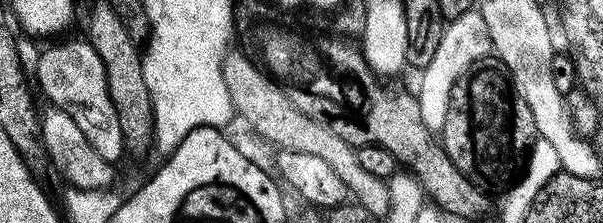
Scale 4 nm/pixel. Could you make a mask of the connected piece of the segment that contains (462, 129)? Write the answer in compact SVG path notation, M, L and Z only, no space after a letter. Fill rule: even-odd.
M480 63L457 83L449 99L449 115L441 130L441 144L449 159L472 183L510 186L510 181L524 168L537 134L533 111L521 99L511 75L501 63Z

